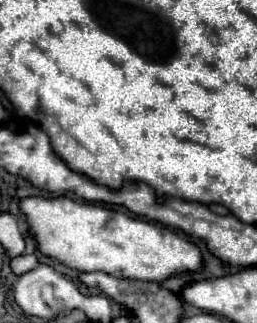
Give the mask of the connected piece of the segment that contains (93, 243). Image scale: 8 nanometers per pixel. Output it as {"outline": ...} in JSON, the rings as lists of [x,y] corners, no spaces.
{"outline":[[[27,197],[19,203],[39,251],[77,271],[103,271],[119,279],[165,281],[171,275],[195,273],[203,269],[199,247],[175,231],[129,217],[115,209],[93,203],[77,203],[69,197]]]}

